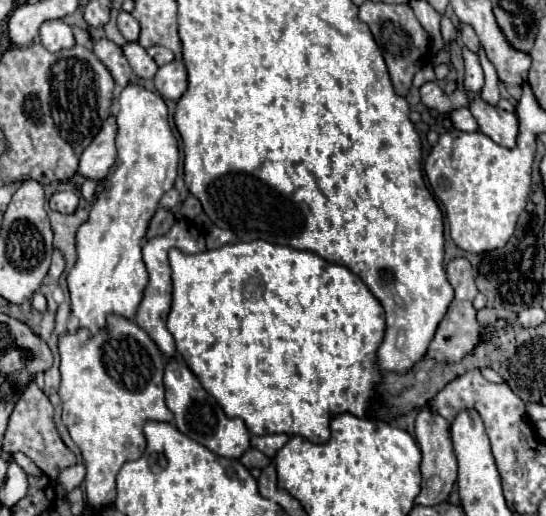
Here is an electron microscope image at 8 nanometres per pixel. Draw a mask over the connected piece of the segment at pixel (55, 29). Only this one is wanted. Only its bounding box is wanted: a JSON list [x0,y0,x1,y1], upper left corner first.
[39,19,75,53]

